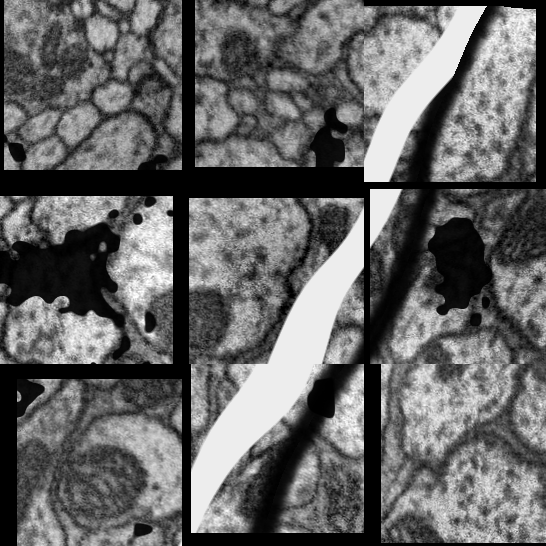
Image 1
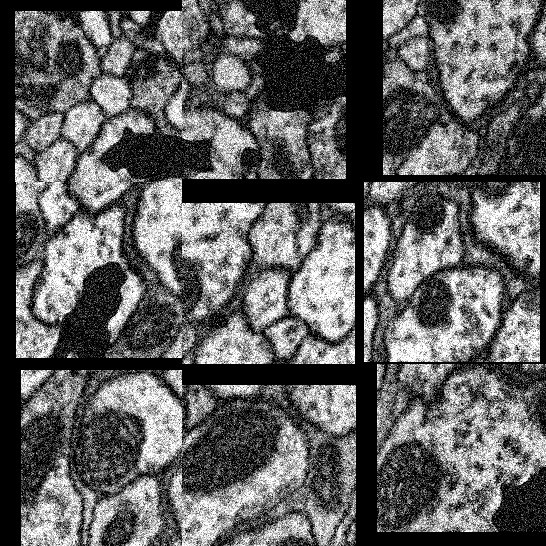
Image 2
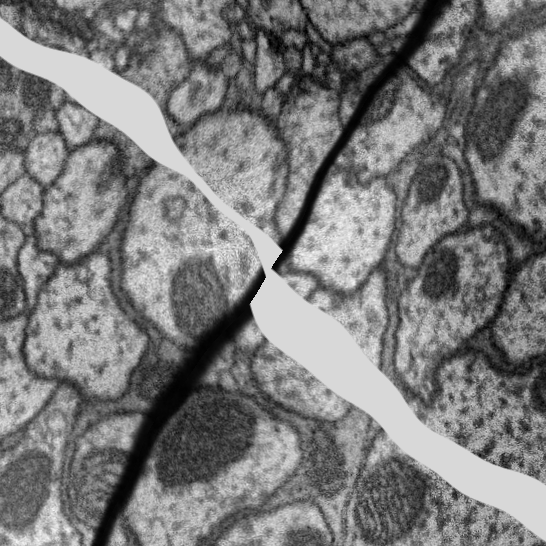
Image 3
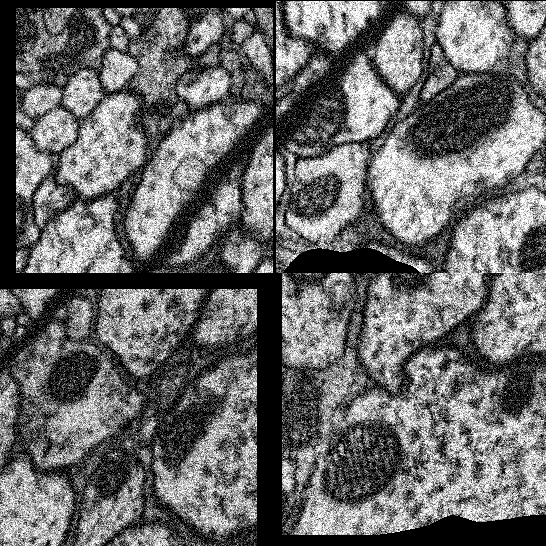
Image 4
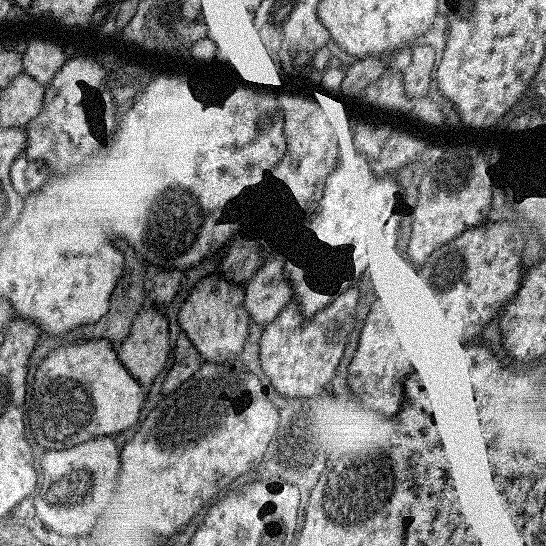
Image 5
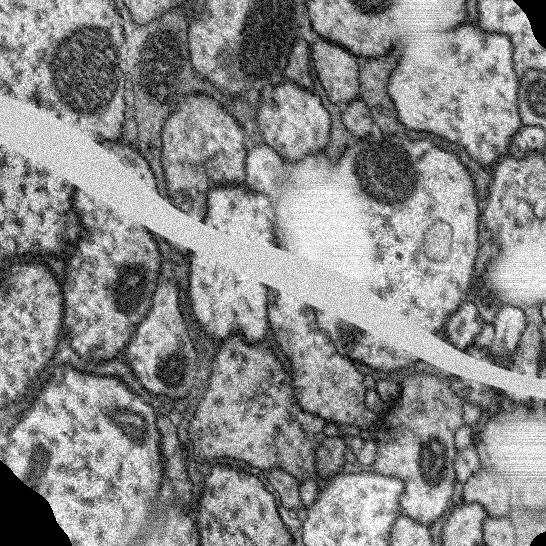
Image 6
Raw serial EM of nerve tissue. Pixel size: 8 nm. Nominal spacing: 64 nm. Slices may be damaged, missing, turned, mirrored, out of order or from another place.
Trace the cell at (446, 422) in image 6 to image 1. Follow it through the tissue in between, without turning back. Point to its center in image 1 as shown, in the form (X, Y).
(344, 11)

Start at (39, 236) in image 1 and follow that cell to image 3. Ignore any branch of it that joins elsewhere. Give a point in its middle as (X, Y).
(36, 265)

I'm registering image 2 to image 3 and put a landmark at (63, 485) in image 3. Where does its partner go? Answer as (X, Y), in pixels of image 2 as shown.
(67, 452)

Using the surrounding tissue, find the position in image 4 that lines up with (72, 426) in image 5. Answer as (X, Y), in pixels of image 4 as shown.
(318, 133)

